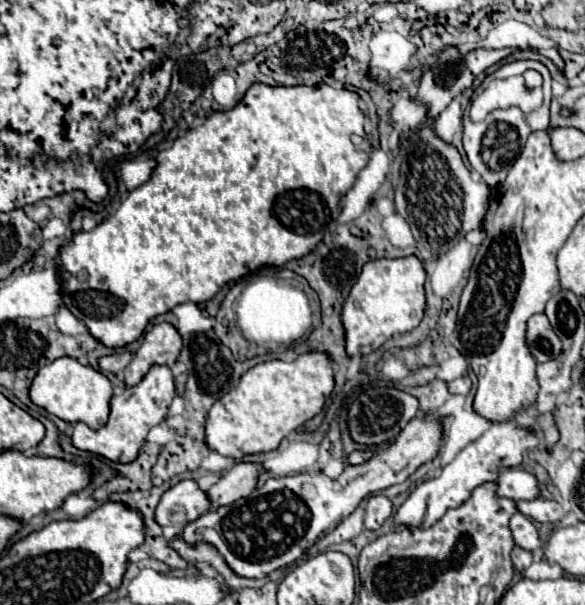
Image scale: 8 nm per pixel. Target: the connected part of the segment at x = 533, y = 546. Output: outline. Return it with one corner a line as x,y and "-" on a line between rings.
516,513
512,519
510,519
510,529
512,529
512,535
514,535
514,541
518,547
526,549
526,551
536,551
540,549
540,537
538,537
538,529
534,527
534,523
522,515
522,513

